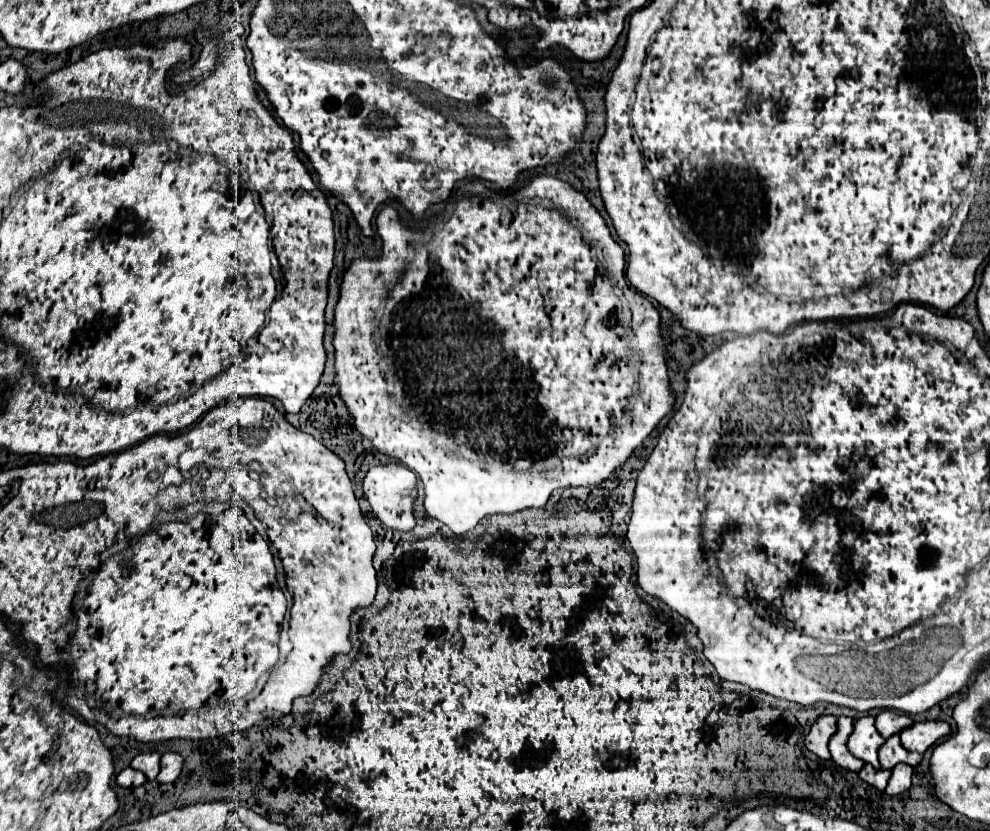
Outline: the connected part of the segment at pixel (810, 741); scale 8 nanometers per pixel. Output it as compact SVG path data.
M833 715L819 717L805 737L805 747L811 753L815 753L819 759L831 759L827 745L829 745L829 739L835 735L835 731L837 731L837 717Z

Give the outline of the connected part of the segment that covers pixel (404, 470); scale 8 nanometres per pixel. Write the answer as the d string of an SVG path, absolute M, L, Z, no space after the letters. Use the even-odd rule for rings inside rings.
M390 457L390 462L385 465L379 465L379 467L373 467L365 481L363 481L363 491L365 491L365 497L369 499L371 507L373 507L373 513L375 517L385 523L387 527L391 529L401 529L401 531L411 531L419 520L416 520L414 511L417 499L423 492L423 483L419 480L417 475L407 467L403 467L394 458Z

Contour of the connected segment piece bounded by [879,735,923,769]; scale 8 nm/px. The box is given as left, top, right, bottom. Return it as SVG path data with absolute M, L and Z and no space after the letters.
M893 735L893 739L887 739L879 751L879 761L881 761L883 769L893 769L899 763L917 767L921 763L921 759L923 759L921 753L911 753L911 751L905 751L905 747L901 747L899 735Z

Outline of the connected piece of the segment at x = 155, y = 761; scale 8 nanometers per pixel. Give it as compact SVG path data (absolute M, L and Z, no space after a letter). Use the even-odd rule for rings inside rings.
M151 751L151 753L141 753L133 759L131 763L133 769L139 769L147 775L149 781L153 781L157 775L159 775L159 769L161 769L161 753L157 751Z

